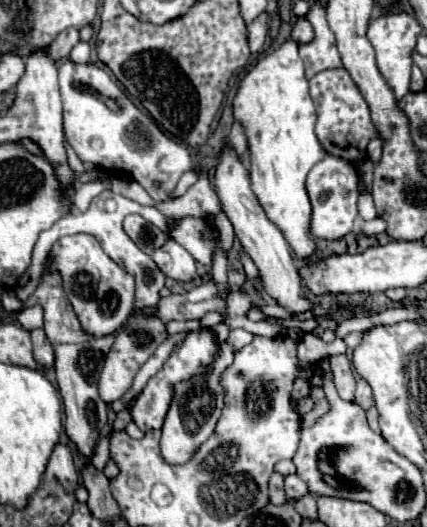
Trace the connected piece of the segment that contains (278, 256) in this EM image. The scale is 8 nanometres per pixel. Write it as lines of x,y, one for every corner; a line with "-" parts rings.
224,146
222,154
220,154
220,162
216,166
216,174
214,174
214,190
218,194
218,200
228,216
228,220
234,226
234,232
238,236
238,240
242,242
244,252
254,260
254,264
260,270
260,278
264,282
264,290
278,300
280,306
292,310
292,312
304,312
304,310
312,310
314,304
310,300
306,300
304,294
304,286
300,282
298,276
298,268
292,262
290,256
290,246
284,240
282,232
278,230
278,226
274,222
268,220
264,208
260,206
254,190
252,190
252,182
250,182
250,174
244,166
244,162
238,158
236,150
232,146

